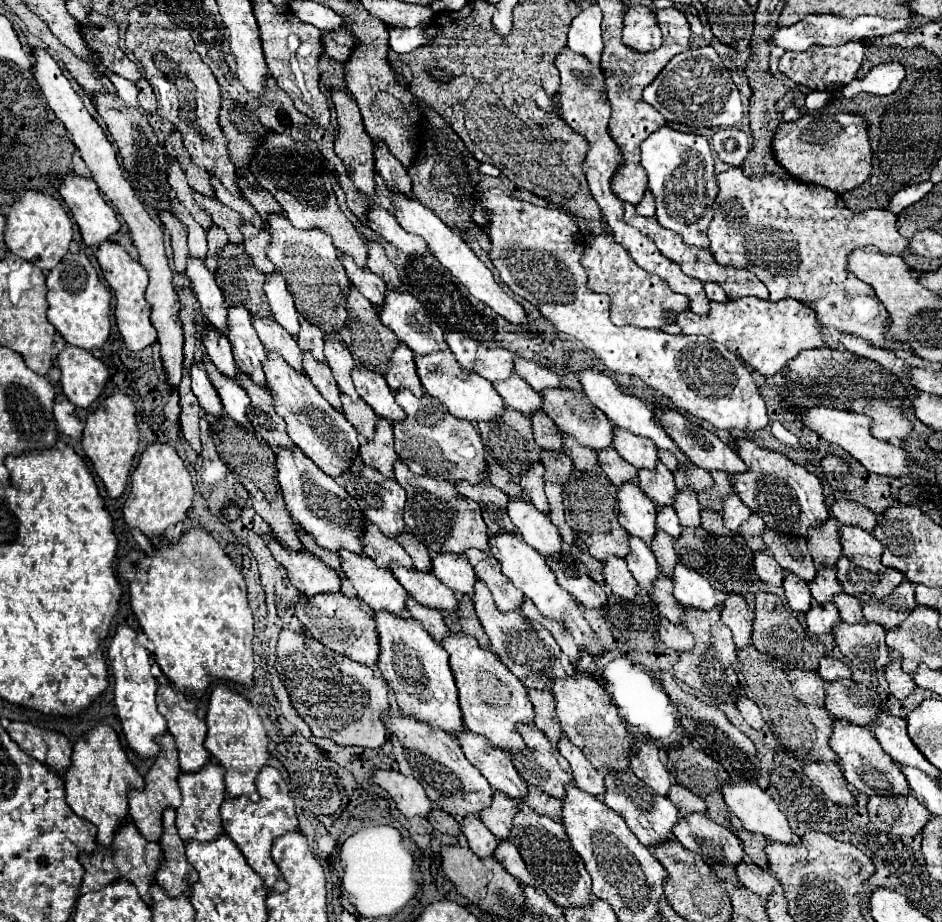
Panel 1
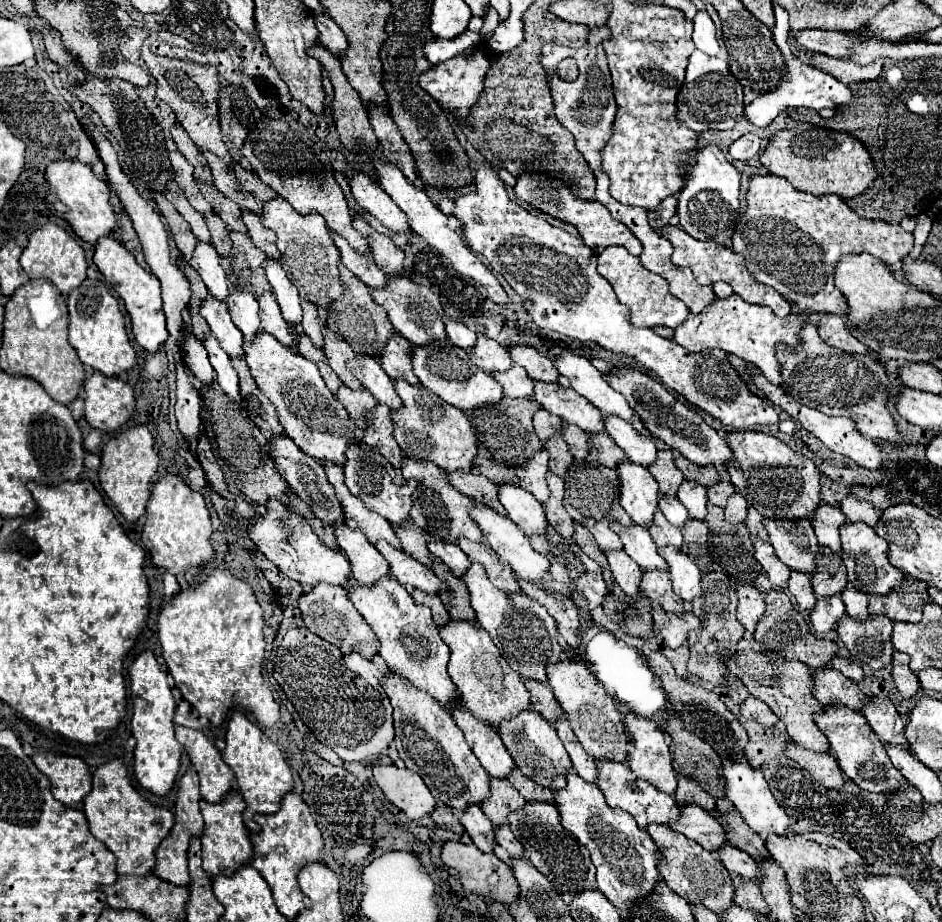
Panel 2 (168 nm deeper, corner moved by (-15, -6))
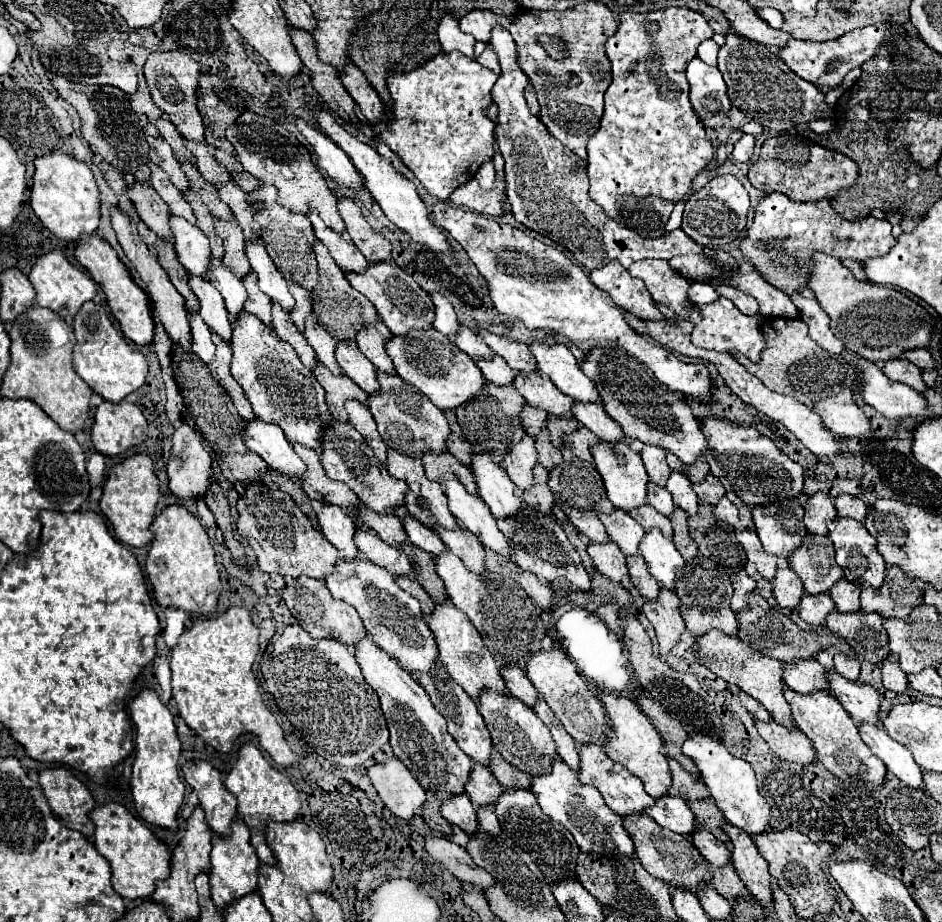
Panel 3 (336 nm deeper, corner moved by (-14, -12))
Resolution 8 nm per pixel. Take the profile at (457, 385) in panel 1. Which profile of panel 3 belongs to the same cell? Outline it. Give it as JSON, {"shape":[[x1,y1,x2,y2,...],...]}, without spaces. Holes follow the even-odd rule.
{"shape":[[434,328,416,330,408,336,394,336,386,342,386,352,392,358,398,376,426,394,440,410,458,408,466,400,474,398,486,384,486,378,478,370,476,362]]}

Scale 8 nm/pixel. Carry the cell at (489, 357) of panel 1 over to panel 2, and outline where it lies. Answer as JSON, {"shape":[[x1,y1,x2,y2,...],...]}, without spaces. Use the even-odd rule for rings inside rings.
{"shape":[[477,334,477,342,475,346,467,352,469,354,469,360,487,370,487,372,503,372,511,366,511,356,509,356,509,350,497,342,493,342,491,338,483,336,483,334]]}

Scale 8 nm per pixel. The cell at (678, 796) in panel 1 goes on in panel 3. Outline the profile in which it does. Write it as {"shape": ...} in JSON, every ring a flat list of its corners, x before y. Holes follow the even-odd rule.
{"shape":[[668,758,668,762,670,762,670,772,672,772,672,788,668,790,670,796,680,796,686,802,710,798,710,790,706,788,706,784,696,782,686,770,682,770,682,766,676,760]]}

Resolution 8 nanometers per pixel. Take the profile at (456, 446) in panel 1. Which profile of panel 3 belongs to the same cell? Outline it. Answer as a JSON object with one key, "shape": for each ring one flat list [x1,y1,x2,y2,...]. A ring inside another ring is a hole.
{"shape":[[378,374,380,382,380,394,368,398,370,412,378,424,378,432,382,440,388,444,388,448,406,454,410,458,420,460,422,452,446,452,450,444,450,424,442,410,438,410,428,396,422,396,418,388,402,380,400,376,390,374]]}

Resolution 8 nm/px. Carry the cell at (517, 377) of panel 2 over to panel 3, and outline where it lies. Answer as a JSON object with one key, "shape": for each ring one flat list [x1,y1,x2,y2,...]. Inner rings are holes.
{"shape":[[494,356,494,360,478,360,476,366,482,370,482,374,486,376,488,382,498,384,498,386,510,386,514,382,514,372,512,368,506,364,504,358]]}

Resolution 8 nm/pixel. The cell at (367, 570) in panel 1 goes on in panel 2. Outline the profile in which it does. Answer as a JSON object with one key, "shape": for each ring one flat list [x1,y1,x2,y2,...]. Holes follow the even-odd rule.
{"shape":[[335,524,333,528,337,536,337,546,349,558,355,580,371,584,383,576,389,576,389,566,385,558,375,550,373,544,367,542,361,530,353,530,347,524]]}

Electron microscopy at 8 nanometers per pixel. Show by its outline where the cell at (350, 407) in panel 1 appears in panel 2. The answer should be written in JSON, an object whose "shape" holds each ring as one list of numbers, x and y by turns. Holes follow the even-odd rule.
{"shape":[[345,384,339,386,337,400,345,406,345,410,349,412,349,418,353,420,353,424,359,430,363,430,363,426,367,426,367,420,365,420,367,410,373,410,375,404,377,404,377,400,373,398,373,394,369,390,365,390,365,388,351,390]]}

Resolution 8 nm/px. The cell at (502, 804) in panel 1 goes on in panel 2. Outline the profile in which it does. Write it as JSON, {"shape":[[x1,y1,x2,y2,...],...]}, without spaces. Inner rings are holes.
{"shape":[[491,778,489,790,491,790,491,796,481,802,481,808,483,808,485,816,493,822,493,826,505,824,507,814,511,810,523,808,523,804,525,804,523,796,505,778]]}

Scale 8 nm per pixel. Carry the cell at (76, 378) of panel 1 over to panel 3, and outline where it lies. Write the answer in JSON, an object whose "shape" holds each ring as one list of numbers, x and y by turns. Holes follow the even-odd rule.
{"shape":[[104,400,94,410,90,436,98,452,118,456,130,446,140,444,146,436,146,430,148,422,136,404,126,400,122,400,122,404,110,404,108,400]]}

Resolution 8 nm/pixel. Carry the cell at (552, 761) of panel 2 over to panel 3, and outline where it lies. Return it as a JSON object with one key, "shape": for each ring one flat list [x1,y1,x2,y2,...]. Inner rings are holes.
{"shape":[[492,690,484,692,480,698,482,700,478,704,478,710,482,712,486,726,492,734,494,748,514,768,518,768,530,776,542,776,542,774,550,772,550,764,558,758,558,754,554,748,554,740,550,736,550,730,546,728,546,724,542,720,538,720,534,710,528,708,526,704,522,704,514,696,502,696,502,694,492,692]]}

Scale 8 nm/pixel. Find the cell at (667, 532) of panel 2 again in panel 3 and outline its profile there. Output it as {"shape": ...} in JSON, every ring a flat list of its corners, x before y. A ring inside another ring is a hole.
{"shape":[[646,504,646,506,640,506,640,508,636,508,636,510,632,510,630,512,630,516,648,532,650,528,654,528,654,526,658,526,660,530,662,530,662,534,666,534,668,538,672,538,672,526,670,526,670,520,666,518,666,516,662,516,662,514,658,514,650,504]]}

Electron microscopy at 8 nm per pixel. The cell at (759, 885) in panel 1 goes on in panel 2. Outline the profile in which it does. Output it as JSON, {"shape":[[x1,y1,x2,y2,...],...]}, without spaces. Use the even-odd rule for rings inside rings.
{"shape":[[725,844,717,850,717,854,719,854,721,864,729,870,729,874,739,874,745,880,759,878,759,868,755,866,755,860,747,852,743,852,731,844]]}

